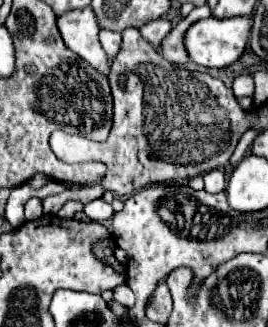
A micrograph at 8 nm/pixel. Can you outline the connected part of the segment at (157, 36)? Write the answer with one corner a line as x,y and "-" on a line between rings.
155,19
155,21
147,23
145,27
141,27
139,31
141,31
143,39
153,43
153,47
157,49
161,45
161,39
165,39
165,35
169,35
171,29
173,29
171,21
167,21
167,19

